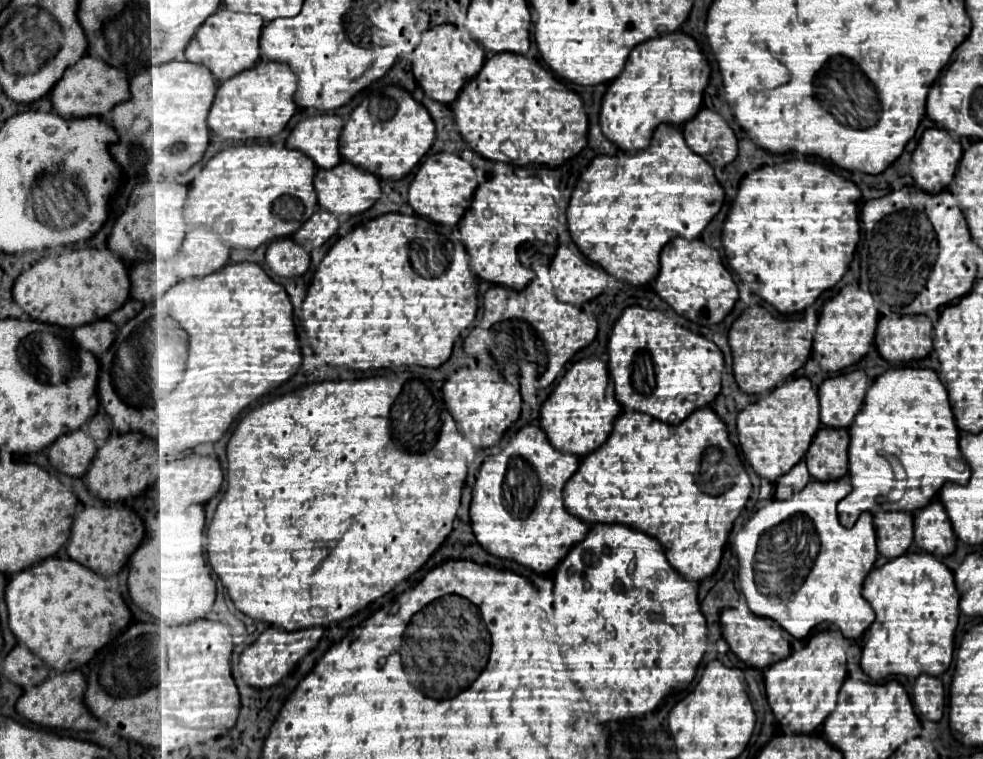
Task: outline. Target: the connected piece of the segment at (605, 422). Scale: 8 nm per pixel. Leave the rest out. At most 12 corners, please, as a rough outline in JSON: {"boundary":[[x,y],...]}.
{"boundary":[[582,359],[542,405],[556,449],[606,441],[622,405],[606,361]]}

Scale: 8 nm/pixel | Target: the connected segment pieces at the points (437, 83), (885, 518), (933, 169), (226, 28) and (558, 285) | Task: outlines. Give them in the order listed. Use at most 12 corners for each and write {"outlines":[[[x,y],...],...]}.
{"outlines":[[[448,23],[420,34],[412,77],[426,97],[452,103],[486,51]],[[874,515],[878,551],[892,559],[914,539],[912,515]],[[926,129],[910,175],[926,193],[954,179],[962,147],[946,129]],[[220,7],[185,57],[218,81],[260,59],[264,19]],[[566,245],[550,265],[556,297],[576,307],[598,297],[606,273]]]}

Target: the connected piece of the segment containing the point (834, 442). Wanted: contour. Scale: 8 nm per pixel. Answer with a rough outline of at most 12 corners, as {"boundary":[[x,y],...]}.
{"boundary":[[822,427],[806,453],[814,479],[848,473],[846,429]]}

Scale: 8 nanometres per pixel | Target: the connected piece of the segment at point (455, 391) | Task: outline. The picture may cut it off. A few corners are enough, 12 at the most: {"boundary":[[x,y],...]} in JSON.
{"boundary":[[488,367],[442,387],[460,433],[480,449],[520,419],[518,387]]}

